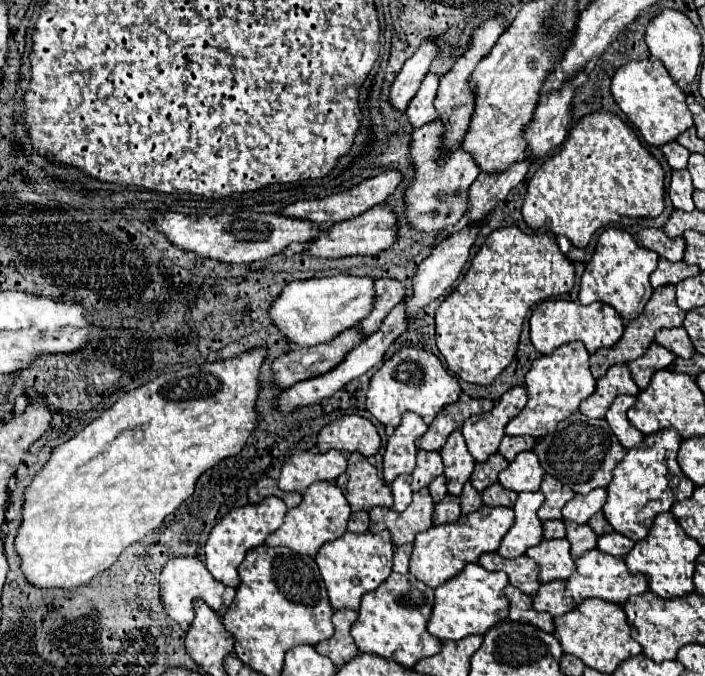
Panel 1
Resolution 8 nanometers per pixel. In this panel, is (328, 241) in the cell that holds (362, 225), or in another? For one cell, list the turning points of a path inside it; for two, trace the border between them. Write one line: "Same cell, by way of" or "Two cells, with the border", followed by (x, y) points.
Same cell, by way of (331, 244)

